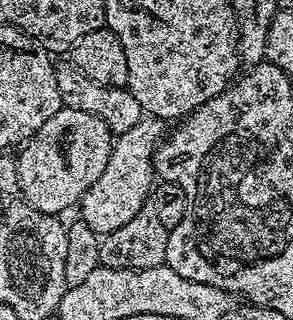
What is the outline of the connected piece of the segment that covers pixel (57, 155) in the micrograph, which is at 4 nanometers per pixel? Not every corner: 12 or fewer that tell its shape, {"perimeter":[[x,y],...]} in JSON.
{"perimeter":[[62,107],[17,152],[18,191],[61,216],[108,165],[112,132]]}

